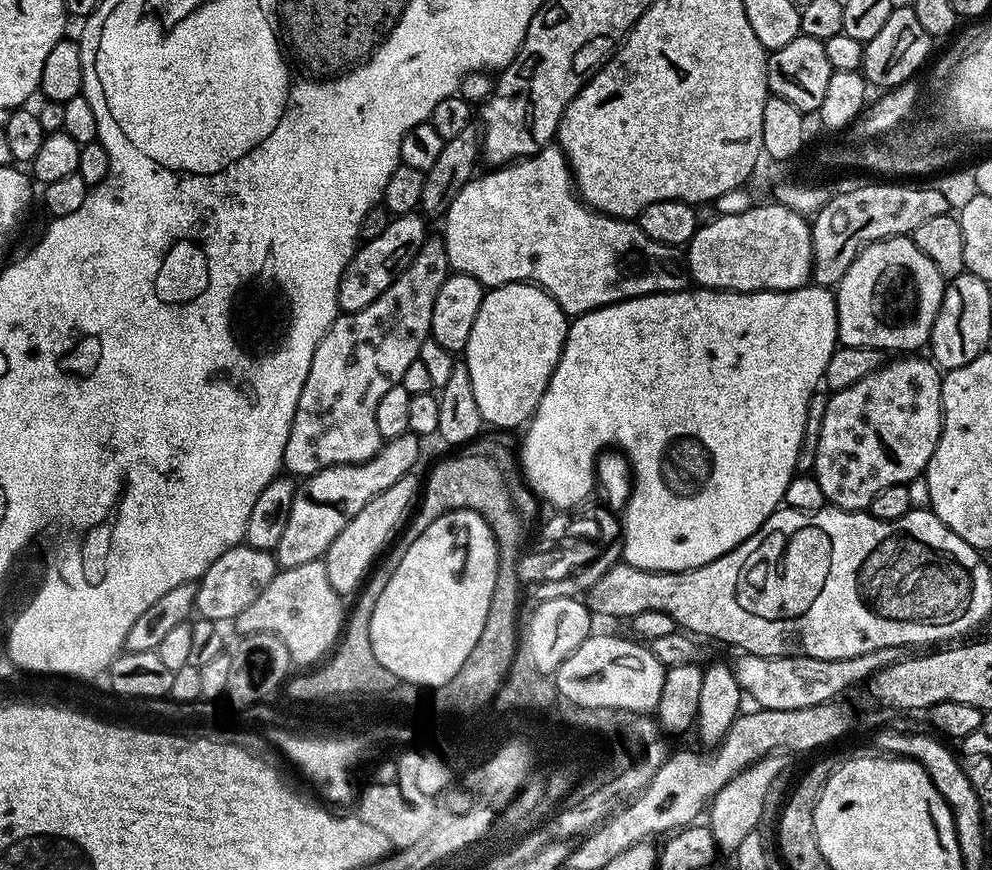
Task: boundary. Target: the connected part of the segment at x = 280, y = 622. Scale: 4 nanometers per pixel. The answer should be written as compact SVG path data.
M323 559L305 562L302 566L277 571L276 577L262 590L262 594L258 594L258 598L254 598L254 602L250 602L250 606L236 616L234 627L240 634L272 632L286 644L293 665L315 665L333 651L342 635L346 604L344 608L340 600L343 600L341 593L330 586Z

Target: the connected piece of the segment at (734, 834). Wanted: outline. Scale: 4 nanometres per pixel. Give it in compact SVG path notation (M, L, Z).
M780 754L764 756L754 762L746 770L742 770L710 802L706 812L706 820L712 829L712 839L721 853L735 854L738 846L750 835L761 827L760 819L764 816L764 807L768 804L768 795L784 768L785 757Z

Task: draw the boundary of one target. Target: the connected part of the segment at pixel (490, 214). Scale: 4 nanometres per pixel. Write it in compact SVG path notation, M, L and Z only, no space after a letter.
M549 146L543 148L542 151L536 152L533 156L525 156L513 163L503 166L493 167L492 172L477 175L466 186L462 186L462 190L458 190L458 194L454 198L454 202L450 202L448 211L442 217L444 223L444 232L442 231L442 239L446 246L446 254L448 255L448 266L453 273L461 272L470 278L474 278L485 289L500 288L504 284L518 284L527 282L529 284L537 284L544 291L549 292L558 302L558 306L564 311L565 316L575 318L586 314L595 308L601 308L607 304L617 304L619 300L629 300L635 296L649 296L655 292L679 292L687 289L690 284L687 267L683 263L676 261L676 256L671 247L667 244L659 244L650 239L642 229L639 223L633 222L628 218L617 218L614 216L605 216L602 212L594 212L587 207L583 200L580 199L572 178L572 169L568 166L568 160L564 157L564 151L558 146Z

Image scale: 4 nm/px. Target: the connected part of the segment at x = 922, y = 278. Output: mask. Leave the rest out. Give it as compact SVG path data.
M911 235L891 236L866 244L834 288L839 343L843 346L878 348L888 354L915 353L931 341L934 318L938 318L938 310L942 306L945 283L944 277L938 274L938 266L934 266L934 262L918 250Z

